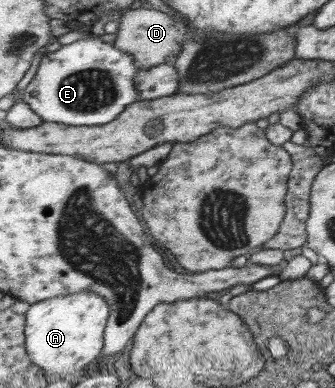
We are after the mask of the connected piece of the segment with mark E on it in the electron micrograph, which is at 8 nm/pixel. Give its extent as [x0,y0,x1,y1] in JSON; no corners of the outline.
[22,33,140,126]

